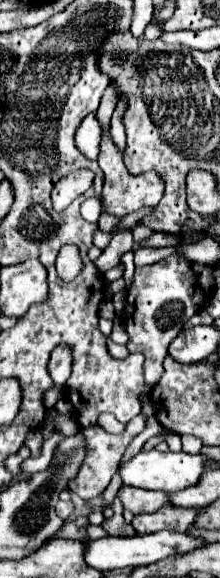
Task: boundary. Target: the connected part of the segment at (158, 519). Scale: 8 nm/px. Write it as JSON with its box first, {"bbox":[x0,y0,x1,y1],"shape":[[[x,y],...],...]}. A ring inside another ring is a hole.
{"bbox":[132,506,198,534],"shape":[[[166,506],[154,514],[136,514],[132,520],[132,526],[138,534],[150,534],[150,532],[160,532],[160,530],[186,532],[196,520],[196,514],[198,514],[196,508]]]}

